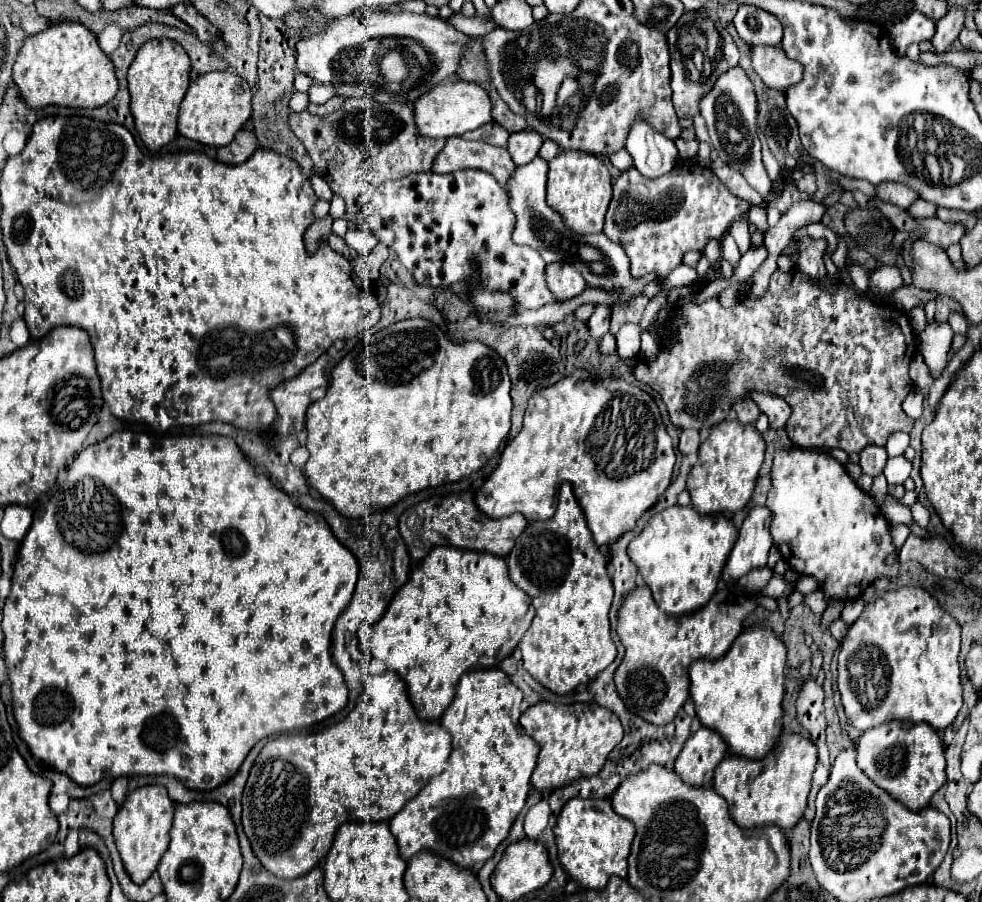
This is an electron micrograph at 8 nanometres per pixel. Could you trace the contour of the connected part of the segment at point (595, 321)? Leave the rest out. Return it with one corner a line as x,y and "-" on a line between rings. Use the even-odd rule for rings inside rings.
596,305
592,317
588,319
588,329
590,329
592,337
594,337
596,341
600,341
602,335
608,331
608,327
610,327
610,307
606,307
606,305

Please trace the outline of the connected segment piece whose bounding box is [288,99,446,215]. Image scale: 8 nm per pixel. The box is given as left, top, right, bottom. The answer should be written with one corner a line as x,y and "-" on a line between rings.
346,99
342,109
328,117
314,117
308,111
290,113
288,127
308,149
308,153
314,161
314,171
318,175
324,175
324,179
328,181
332,191
346,201
348,215
358,215
372,199
374,189
378,189
388,179
400,179
400,177
406,177
410,173
420,173
420,171
430,173
436,155
444,149
444,143
446,143
446,139
426,137
418,131
412,107
390,105
390,103
380,105
372,99

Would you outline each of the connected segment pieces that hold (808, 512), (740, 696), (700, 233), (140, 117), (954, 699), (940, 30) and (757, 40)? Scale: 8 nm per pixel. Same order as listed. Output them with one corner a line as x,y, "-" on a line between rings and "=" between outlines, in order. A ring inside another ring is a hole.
784,445
776,451
772,463
772,487
768,491
766,507
772,511
772,539
774,547
782,553
788,563
788,569
798,575
810,575
816,579
818,589
824,595
824,601
854,601
858,599
874,581
898,577
898,561
886,563
888,555
898,555
900,549
892,543
890,521
884,517
876,501
864,493
846,473
844,465
840,465
828,451
820,447
800,447
800,445
=
764,623
744,627
728,653
716,661
694,661
690,667
690,697
704,727
720,731
734,755
762,759
782,731
786,647
=
682,161
682,165
674,167
668,175
646,179
636,169
620,173
614,183
614,197
610,201
606,221
604,221
604,235
610,241
616,241
624,247
630,263
634,263
634,275
642,277
646,273
658,273
660,279
668,277
668,273
682,263
682,255
690,249
704,249
708,239
720,239
736,219
746,217
750,203
736,199
720,181
718,177
702,165
694,165
690,161
=
154,39
140,47
130,69
128,69
128,87
132,95
132,115
136,123
136,131
144,145
150,151
158,151
176,139
176,121
178,107
190,87
190,57
172,39
=
900,587
888,591
870,605
848,629
848,635
840,643
838,653
838,691
848,723
858,731
870,731
888,721
912,721
928,723
934,729
946,729
958,715
962,705
962,679
960,679
960,625
940,609
920,587
=
952,7
948,15
936,23
936,35
932,37
932,45
936,53
944,53
954,39
958,39
960,31
964,29
964,19
966,19
966,7
=
738,7
734,27
748,47
780,47
782,43
780,21
766,11
756,11
756,7

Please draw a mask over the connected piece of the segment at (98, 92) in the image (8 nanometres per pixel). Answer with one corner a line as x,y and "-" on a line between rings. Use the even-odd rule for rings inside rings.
60,21
28,37
14,63
14,83
28,107
64,105
64,107
102,107
118,93
114,63
100,49
96,35
76,23

